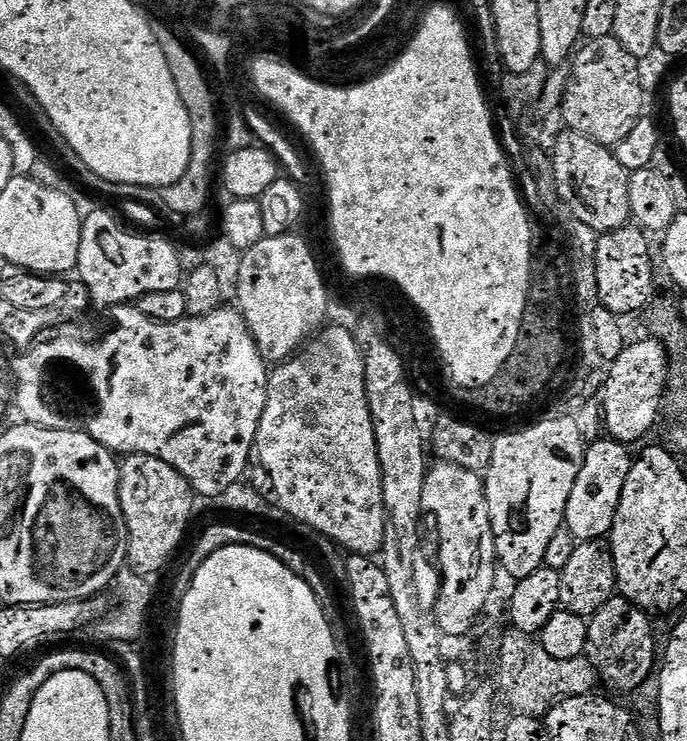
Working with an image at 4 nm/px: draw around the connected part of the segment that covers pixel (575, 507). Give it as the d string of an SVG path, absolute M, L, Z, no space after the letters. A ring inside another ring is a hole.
M603 438L587 445L582 462L582 470L574 482L574 490L570 490L570 502L566 502L564 511L564 523L570 530L570 534L575 536L577 541L582 540L602 540L611 533L614 526L614 518L618 514L618 502L622 498L622 486L626 486L626 478L632 469L634 459L629 445L620 443L619 440Z

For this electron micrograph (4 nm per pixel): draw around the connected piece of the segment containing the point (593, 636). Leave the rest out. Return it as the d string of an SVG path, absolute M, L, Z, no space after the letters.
M617 594L588 620L588 641L584 655L594 666L597 677L603 683L605 680L616 692L633 694L657 667L656 636L648 619L650 616L647 611Z

